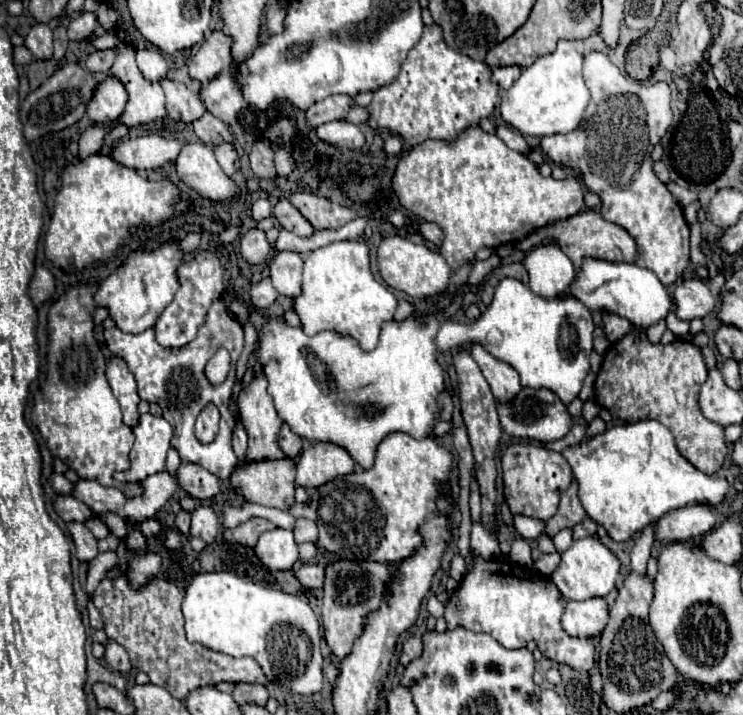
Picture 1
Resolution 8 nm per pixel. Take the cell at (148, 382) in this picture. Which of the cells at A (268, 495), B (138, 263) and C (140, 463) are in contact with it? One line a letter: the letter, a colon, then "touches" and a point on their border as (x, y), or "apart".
A: touches (232, 470)
B: touches (133, 333)
C: touches (171, 427)

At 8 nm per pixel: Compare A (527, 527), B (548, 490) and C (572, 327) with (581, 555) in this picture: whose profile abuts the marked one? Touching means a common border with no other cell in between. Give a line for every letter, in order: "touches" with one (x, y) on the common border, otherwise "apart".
A: apart
B: apart
C: apart

